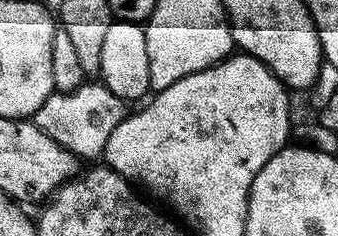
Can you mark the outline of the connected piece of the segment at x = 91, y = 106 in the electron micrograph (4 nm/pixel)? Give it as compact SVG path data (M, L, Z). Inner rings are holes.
M83 83L67 93L57 91L51 93L34 112L32 120L36 127L40 127L40 131L44 131L44 135L48 135L48 139L56 139L56 143L72 151L72 155L86 159L86 157L101 158L105 154L112 131L120 127L120 123L127 115L127 102L112 95L112 91L108 91L106 85Z

